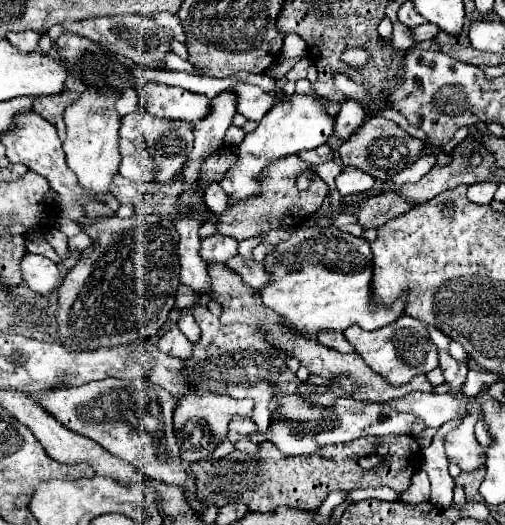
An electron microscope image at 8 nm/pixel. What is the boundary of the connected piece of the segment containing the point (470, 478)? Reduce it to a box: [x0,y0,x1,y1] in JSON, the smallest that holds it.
[454,468,486,504]

